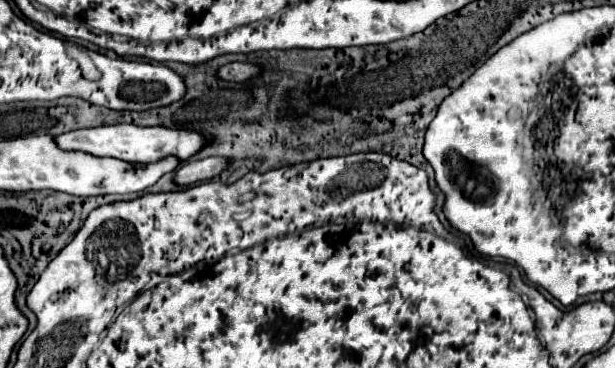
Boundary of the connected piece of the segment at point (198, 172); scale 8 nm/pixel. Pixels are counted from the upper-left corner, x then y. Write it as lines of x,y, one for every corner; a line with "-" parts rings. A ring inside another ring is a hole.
209,157
201,161
191,161
179,167
173,175
173,183
181,187
189,187
201,181
209,181
211,177
219,175
227,167
227,161
221,161
221,157

